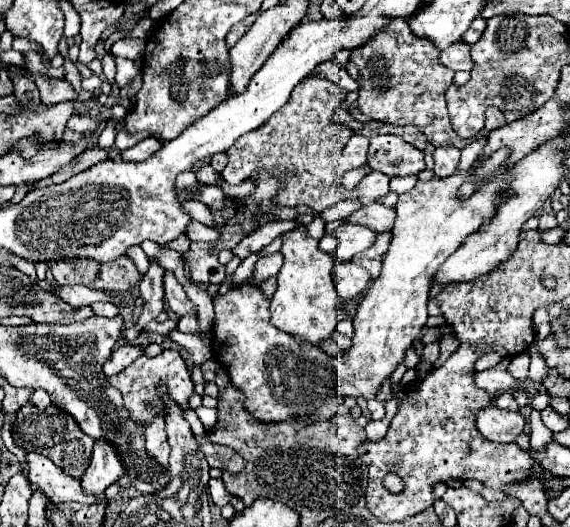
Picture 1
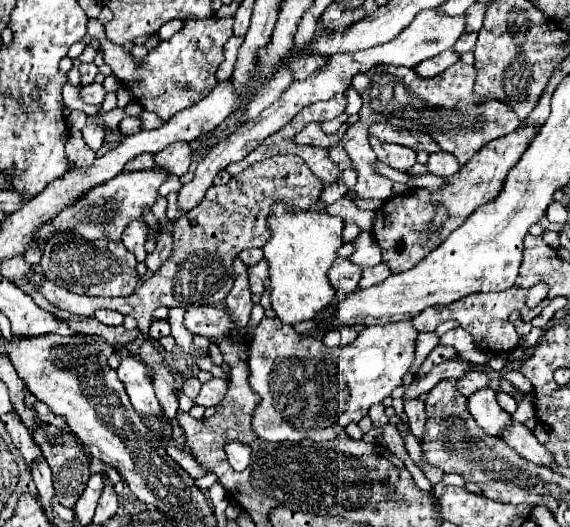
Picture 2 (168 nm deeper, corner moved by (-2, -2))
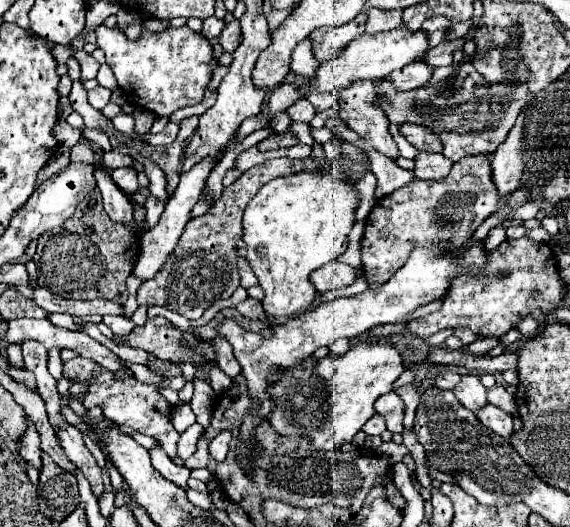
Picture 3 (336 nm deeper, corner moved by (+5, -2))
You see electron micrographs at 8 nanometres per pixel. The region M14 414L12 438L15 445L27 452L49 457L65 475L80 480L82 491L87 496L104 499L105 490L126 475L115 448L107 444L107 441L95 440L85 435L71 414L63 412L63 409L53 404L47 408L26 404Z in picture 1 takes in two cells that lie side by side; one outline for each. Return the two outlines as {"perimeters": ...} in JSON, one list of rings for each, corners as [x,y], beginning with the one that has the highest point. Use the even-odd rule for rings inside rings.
{"perimeters":[[[[26,404],[14,414],[12,438],[17,447],[25,449],[27,452],[49,457],[65,475],[73,477],[75,480],[83,477],[85,470],[89,467],[96,440],[81,431],[71,414],[63,412],[63,409],[59,409],[53,404],[47,408]]],[[[96,440],[89,467],[80,479],[83,493],[102,500],[105,498],[105,490],[123,475],[126,472],[119,453],[107,441]]]]}

